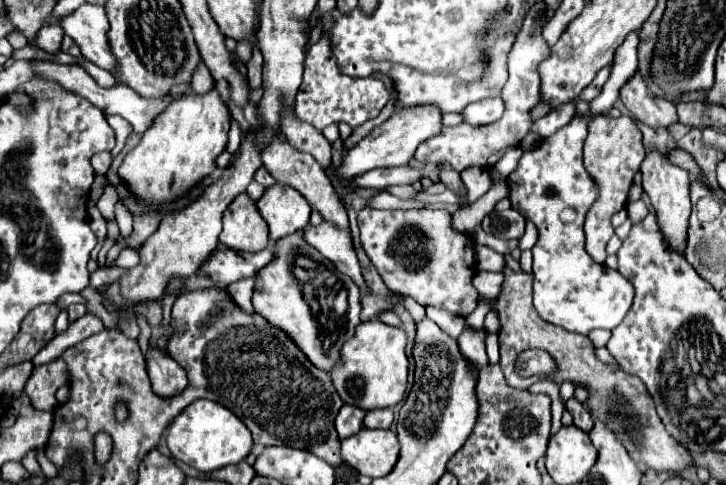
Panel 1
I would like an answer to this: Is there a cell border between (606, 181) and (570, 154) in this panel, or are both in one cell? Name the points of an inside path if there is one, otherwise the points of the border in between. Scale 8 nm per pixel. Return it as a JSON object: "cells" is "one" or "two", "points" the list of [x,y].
{"cells":"two","points":[[586,215],[598,197],[596,183],[591,179],[591,176],[588,176],[587,170],[584,168],[582,152],[588,135],[588,128],[592,121]]}

